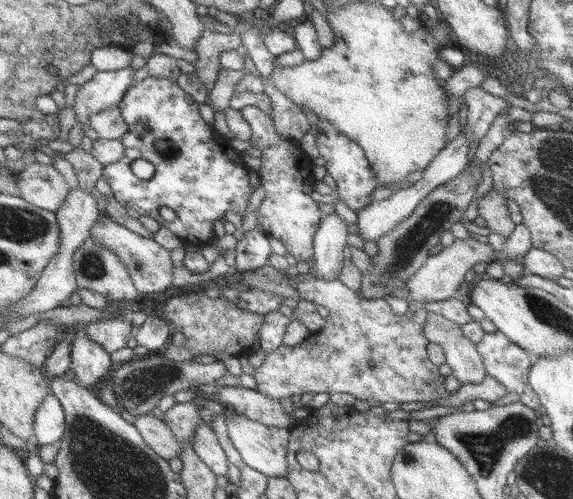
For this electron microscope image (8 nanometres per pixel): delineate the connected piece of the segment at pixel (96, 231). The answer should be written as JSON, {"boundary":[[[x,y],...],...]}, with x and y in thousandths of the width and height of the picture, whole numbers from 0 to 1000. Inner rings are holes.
{"boundary":[[[188,431],[173,437],[169,451],[161,455],[161,475],[195,499],[215,521],[244,585],[281,587],[300,573],[305,527],[298,519],[298,503],[274,487],[269,477],[253,475]]]}

